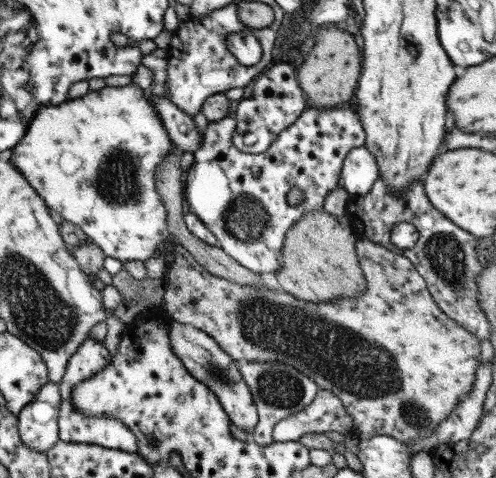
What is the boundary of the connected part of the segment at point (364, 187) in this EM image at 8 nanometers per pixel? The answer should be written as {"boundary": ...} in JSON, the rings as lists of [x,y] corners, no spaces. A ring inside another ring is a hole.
{"boundary":[[[351,148],[342,162],[339,185],[349,196],[363,195],[372,187],[378,174],[378,166],[367,148]]]}

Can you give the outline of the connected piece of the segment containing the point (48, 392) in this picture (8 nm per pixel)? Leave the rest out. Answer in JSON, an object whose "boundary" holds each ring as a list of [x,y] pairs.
{"boundary":[[[45,383],[33,401],[19,409],[17,432],[23,445],[45,452],[57,442],[57,415],[60,403],[57,383]]]}

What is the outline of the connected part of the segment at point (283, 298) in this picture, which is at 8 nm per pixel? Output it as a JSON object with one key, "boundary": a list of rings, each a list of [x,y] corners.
{"boundary":[[[357,240],[354,250],[357,254],[358,268],[362,271],[366,281],[363,292],[359,293],[357,297],[339,297],[333,301],[313,303],[299,300],[285,291],[282,292],[267,285],[239,285],[231,280],[214,276],[197,264],[189,252],[175,243],[172,246],[171,259],[164,271],[164,291],[158,309],[163,310],[169,318],[181,324],[191,324],[193,327],[206,332],[236,362],[281,362],[281,364],[286,364],[311,378],[319,389],[333,392],[341,400],[341,404],[345,406],[345,412],[351,416],[351,420],[353,420],[351,434],[356,438],[365,439],[383,435],[391,436],[395,440],[407,444],[407,441],[411,441],[411,439],[429,435],[437,427],[437,423],[441,419],[445,419],[453,411],[453,407],[457,407],[457,403],[461,402],[461,399],[465,399],[465,395],[469,393],[469,389],[473,386],[473,379],[475,379],[480,341],[441,312],[441,309],[428,293],[425,282],[419,277],[407,258],[368,241]]]}

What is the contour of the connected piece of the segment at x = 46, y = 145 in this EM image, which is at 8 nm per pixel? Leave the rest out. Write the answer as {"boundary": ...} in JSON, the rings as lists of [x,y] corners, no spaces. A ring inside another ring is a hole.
{"boundary":[[[127,84],[88,90],[82,97],[39,107],[26,126],[23,138],[8,150],[6,156],[46,208],[59,214],[65,226],[83,231],[105,257],[118,260],[123,266],[132,261],[144,263],[155,256],[169,236],[165,208],[157,194],[153,171],[165,159],[171,145],[149,96],[145,96],[143,89]]]}

